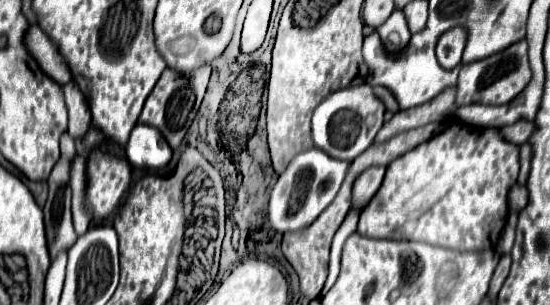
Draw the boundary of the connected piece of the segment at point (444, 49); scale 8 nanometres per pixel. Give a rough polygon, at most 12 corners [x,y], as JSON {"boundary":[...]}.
{"boundary":[[459,27],[439,39],[437,59],[443,69],[461,63],[467,33]]}

